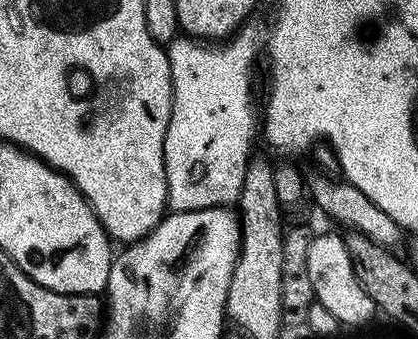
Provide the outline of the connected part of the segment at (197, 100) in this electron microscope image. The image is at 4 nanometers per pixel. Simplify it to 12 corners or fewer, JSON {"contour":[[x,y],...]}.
{"contour":[[259,37],[166,46],[174,212],[231,207]]}

